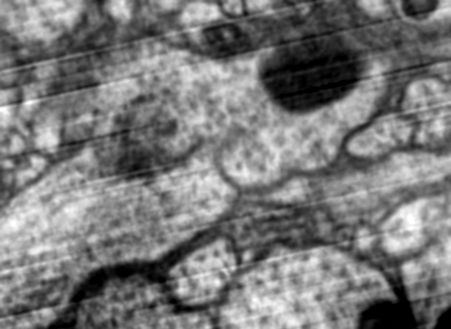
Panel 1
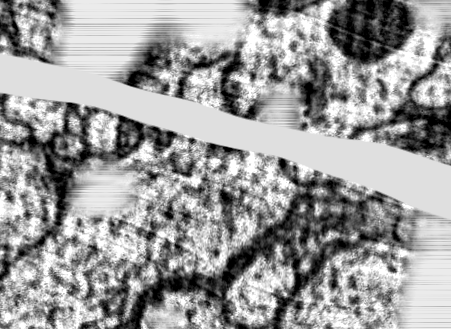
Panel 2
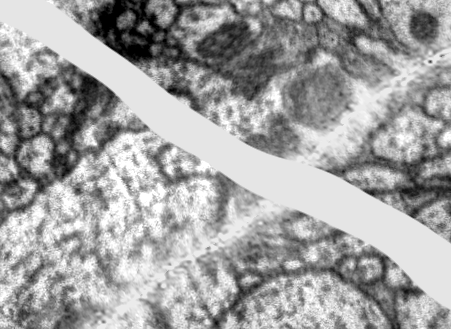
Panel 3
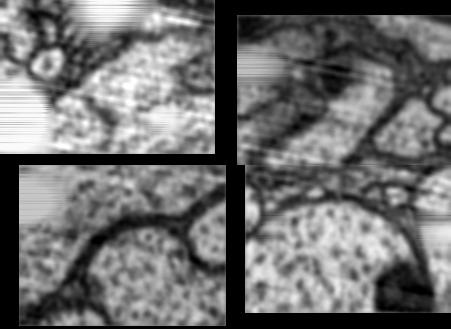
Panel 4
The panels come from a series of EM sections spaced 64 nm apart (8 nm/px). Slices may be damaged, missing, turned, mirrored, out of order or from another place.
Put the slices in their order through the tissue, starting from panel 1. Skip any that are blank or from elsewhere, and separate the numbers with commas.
1, 2, 3, 4

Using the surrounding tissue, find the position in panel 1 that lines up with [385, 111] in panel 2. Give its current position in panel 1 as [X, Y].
[319, 160]

